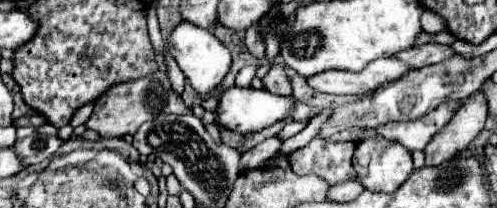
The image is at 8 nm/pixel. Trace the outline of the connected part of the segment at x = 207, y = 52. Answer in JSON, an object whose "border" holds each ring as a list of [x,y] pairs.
{"border":[[[181,21],[173,33],[167,37],[167,49],[173,55],[173,59],[177,61],[179,69],[185,73],[185,77],[189,79],[189,83],[193,85],[193,89],[197,93],[207,95],[209,91],[213,91],[221,79],[227,75],[229,67],[231,67],[231,53],[229,49],[207,29],[201,29],[189,21]]]}

